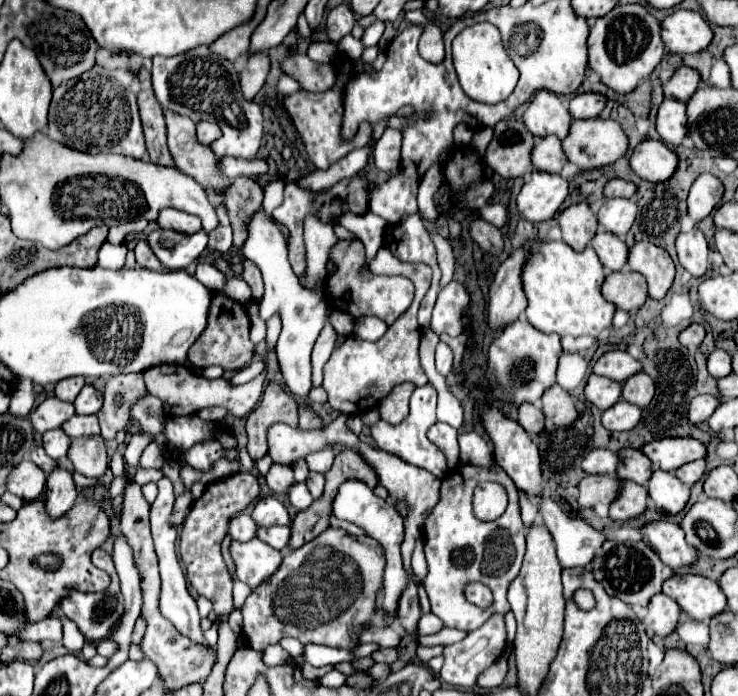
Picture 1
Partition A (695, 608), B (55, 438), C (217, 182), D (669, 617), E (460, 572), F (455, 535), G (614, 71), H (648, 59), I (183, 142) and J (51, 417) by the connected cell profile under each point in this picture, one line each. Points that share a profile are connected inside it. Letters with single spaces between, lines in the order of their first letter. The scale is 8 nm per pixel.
A
B
C I
D
E F
G H
J

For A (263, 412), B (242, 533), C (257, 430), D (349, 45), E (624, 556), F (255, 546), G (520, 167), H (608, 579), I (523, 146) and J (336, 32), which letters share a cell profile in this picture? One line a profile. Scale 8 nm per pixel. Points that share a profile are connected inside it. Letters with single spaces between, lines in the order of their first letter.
A C
B
D
E H
F
G I
J

